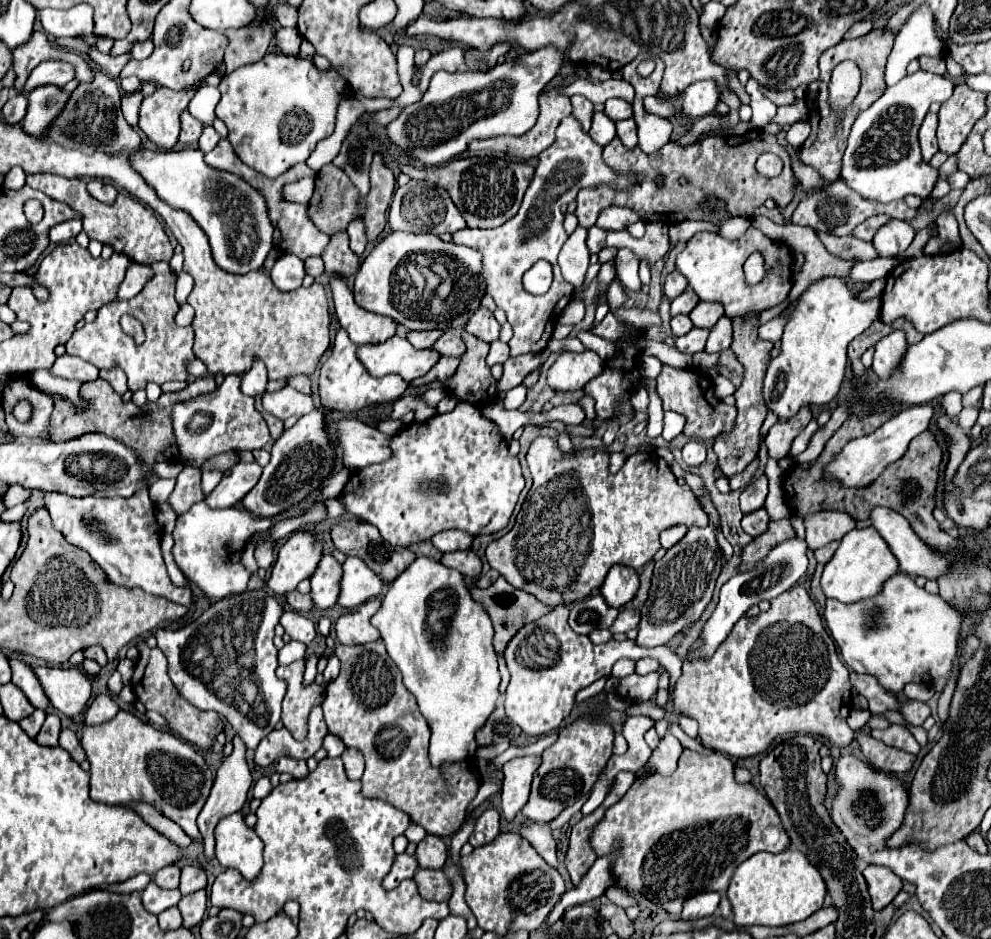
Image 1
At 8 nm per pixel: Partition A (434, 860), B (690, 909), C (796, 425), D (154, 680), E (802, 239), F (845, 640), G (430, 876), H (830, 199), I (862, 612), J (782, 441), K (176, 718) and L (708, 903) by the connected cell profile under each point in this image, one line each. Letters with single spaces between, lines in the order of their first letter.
A
B L
C J
D K
E
F I
G
H

